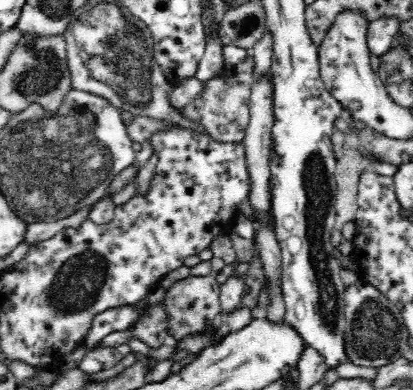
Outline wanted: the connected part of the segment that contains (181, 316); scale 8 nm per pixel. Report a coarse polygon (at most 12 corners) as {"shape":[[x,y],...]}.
{"shape":[[214,274],[167,290],[170,342],[200,334],[221,314]]}

